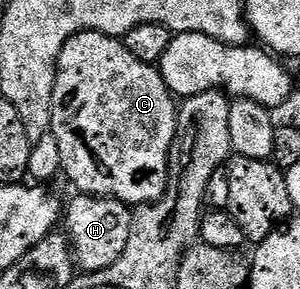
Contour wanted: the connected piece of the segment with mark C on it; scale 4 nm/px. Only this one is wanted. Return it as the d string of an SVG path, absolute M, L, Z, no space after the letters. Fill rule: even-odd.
M85 31L74 35L60 49L56 75L57 86L70 91L70 99L62 103L66 115L53 120L52 134L60 149L62 171L74 182L73 190L113 199L119 205L153 205L159 202L167 194L169 151L178 135L178 111L174 108L175 96L171 95L157 70L151 64L132 57L121 38Z

